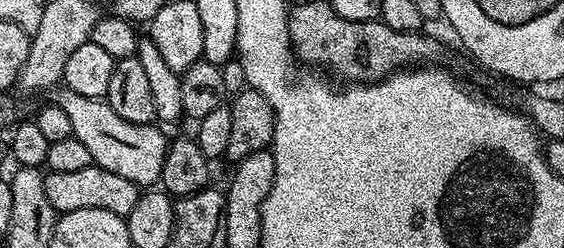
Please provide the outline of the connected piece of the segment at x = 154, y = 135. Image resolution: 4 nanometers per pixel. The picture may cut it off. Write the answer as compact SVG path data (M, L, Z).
M61 87L56 94L55 104L66 110L72 123L72 134L78 138L78 142L86 145L92 163L102 170L110 170L110 174L130 178L130 182L141 186L152 186L159 181L170 140L156 129L155 123L126 122L126 118L118 118L118 114L114 114L104 98L86 98L82 94L74 94L74 90L66 87Z

